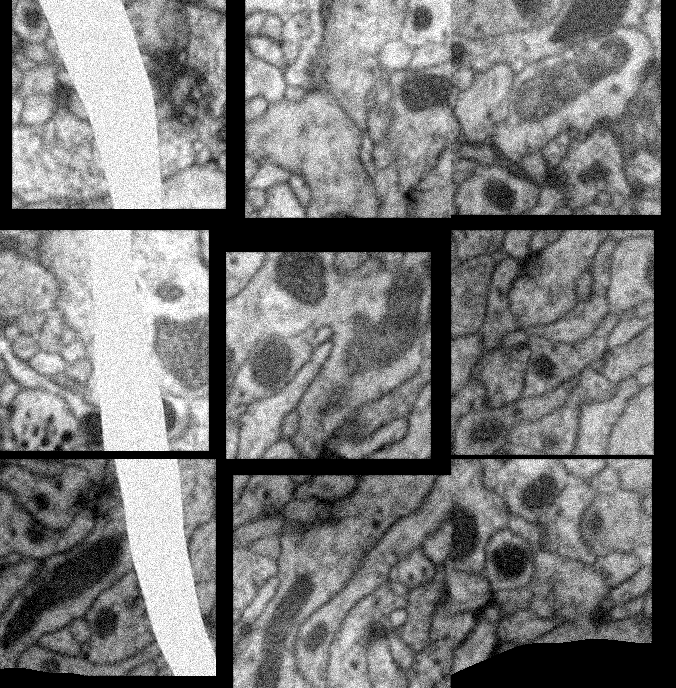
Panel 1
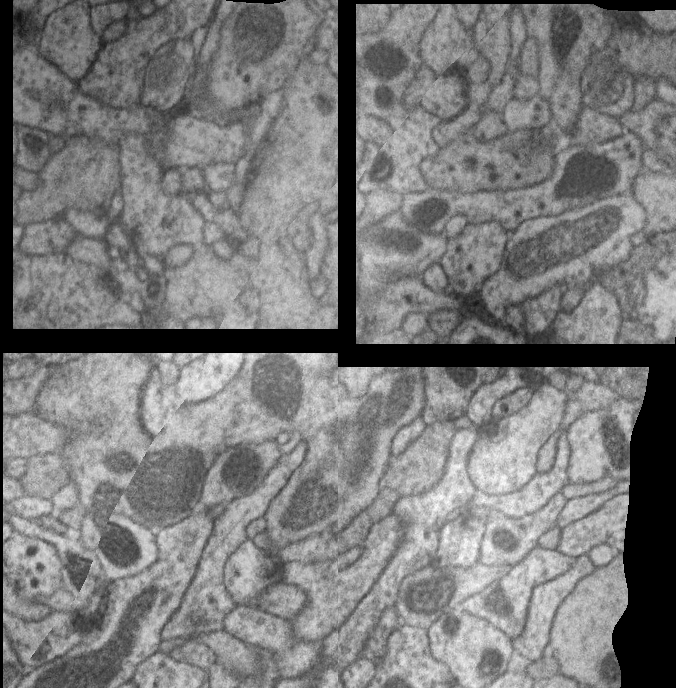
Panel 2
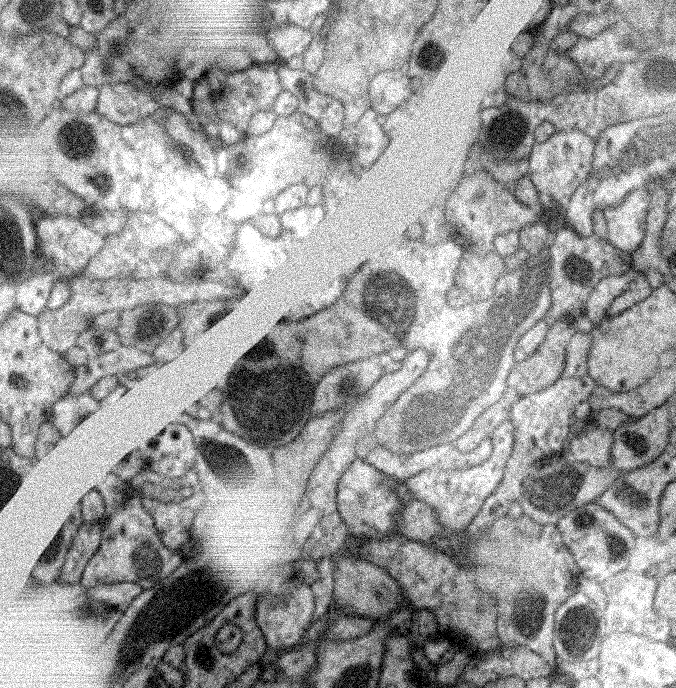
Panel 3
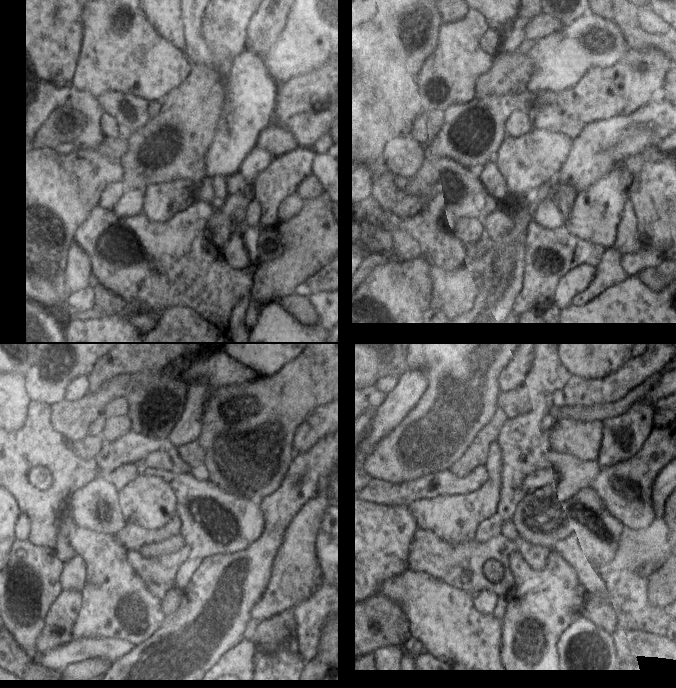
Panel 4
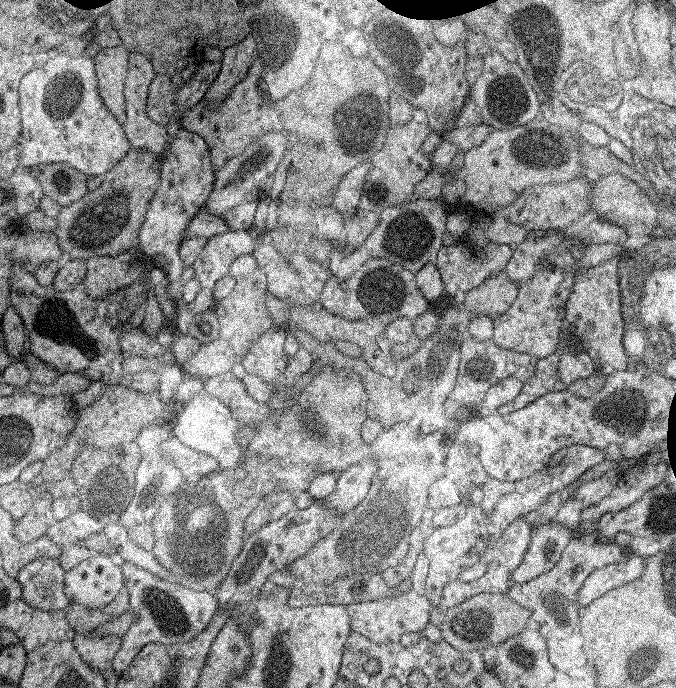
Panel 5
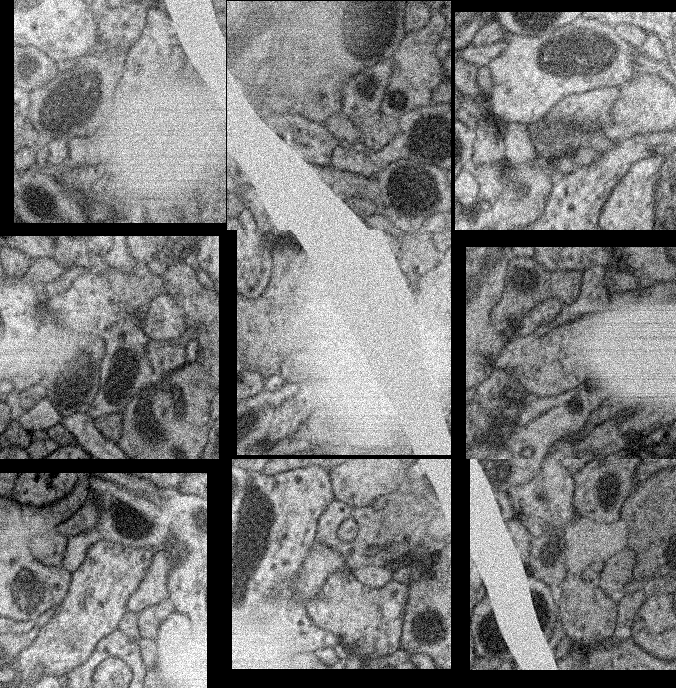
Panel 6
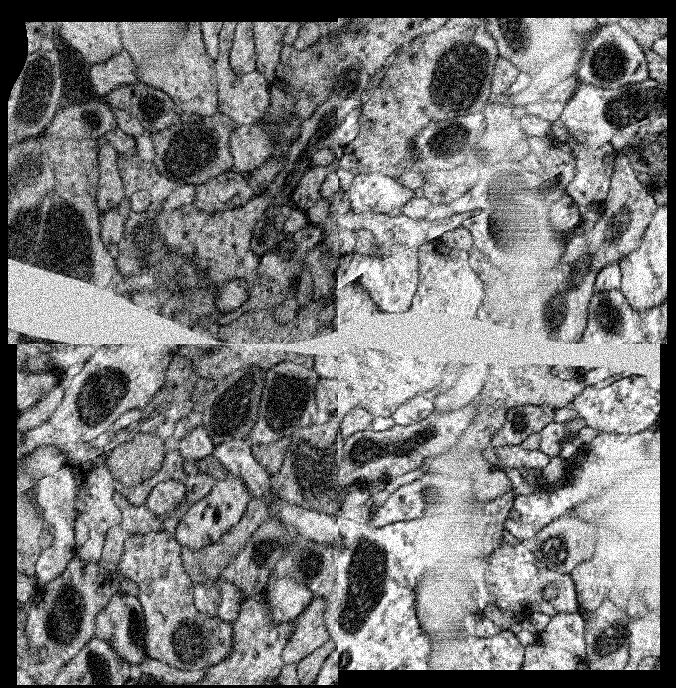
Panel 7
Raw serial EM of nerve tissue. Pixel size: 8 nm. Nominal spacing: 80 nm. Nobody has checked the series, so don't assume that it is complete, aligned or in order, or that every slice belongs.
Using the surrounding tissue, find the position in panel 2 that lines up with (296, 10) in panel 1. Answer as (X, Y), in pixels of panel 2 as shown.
(228, 165)

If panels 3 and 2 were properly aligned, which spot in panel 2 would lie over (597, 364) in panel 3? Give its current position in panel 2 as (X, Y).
(473, 464)

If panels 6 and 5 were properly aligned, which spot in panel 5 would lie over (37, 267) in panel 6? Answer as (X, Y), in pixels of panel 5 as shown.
(70, 377)

